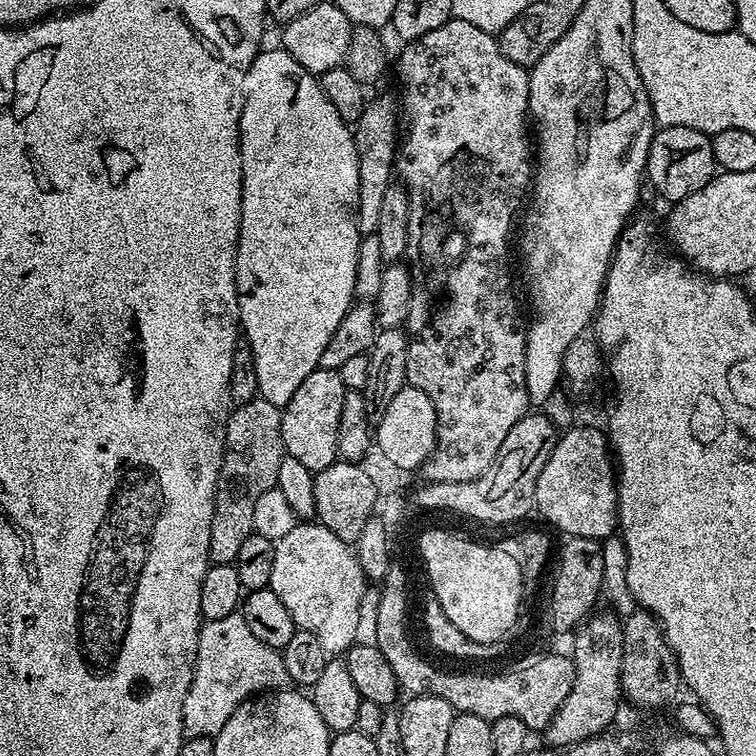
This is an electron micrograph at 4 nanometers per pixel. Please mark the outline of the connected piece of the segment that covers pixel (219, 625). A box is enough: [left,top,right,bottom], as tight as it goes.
[182,611,288,738]

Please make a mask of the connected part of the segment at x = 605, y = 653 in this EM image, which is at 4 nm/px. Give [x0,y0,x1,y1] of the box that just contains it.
[542,615,624,750]

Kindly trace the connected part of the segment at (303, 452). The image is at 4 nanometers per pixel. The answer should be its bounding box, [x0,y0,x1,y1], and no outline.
[280,367,345,474]

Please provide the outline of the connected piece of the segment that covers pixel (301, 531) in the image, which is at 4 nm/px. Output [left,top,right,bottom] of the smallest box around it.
[268,522,366,654]

